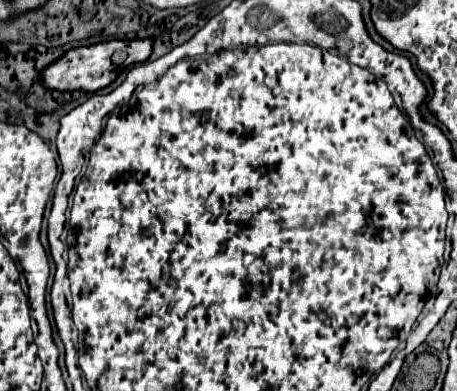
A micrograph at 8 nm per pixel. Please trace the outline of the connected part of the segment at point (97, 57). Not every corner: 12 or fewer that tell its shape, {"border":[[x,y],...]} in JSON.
{"border":[[151,39],[69,49],[41,73],[45,89],[107,87],[151,55]]}

